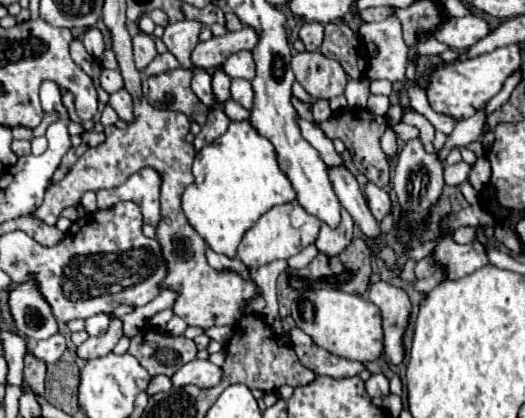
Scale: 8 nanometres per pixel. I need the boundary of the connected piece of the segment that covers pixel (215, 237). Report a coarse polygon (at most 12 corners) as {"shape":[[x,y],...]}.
{"shape":[[248,121],[206,145],[182,195],[188,223],[230,259],[296,193]]}

